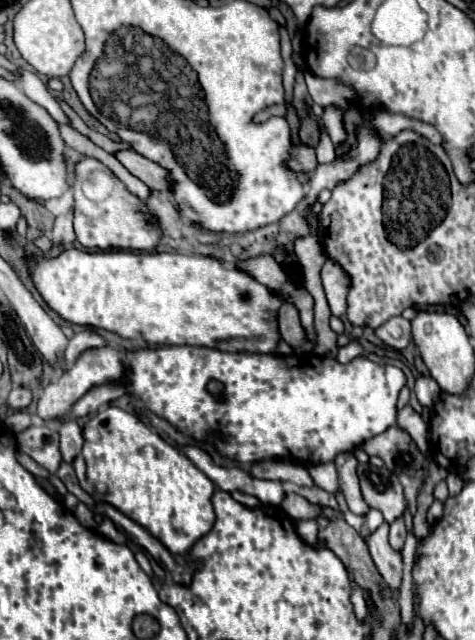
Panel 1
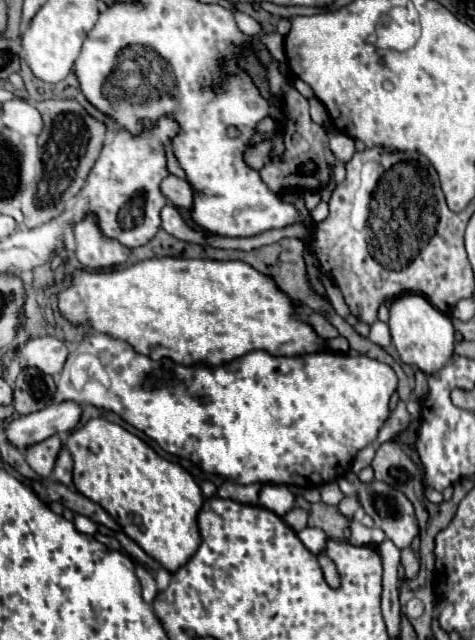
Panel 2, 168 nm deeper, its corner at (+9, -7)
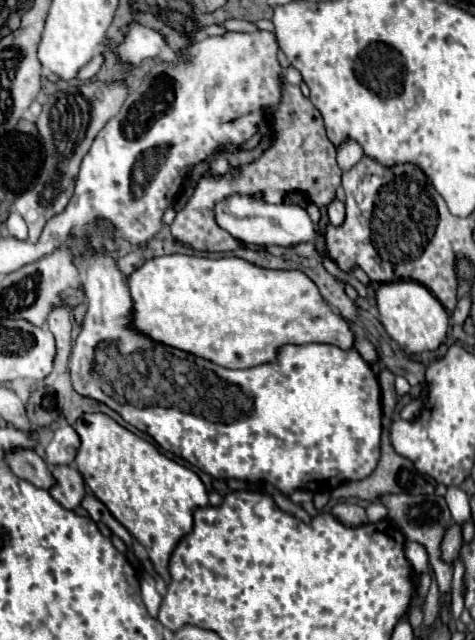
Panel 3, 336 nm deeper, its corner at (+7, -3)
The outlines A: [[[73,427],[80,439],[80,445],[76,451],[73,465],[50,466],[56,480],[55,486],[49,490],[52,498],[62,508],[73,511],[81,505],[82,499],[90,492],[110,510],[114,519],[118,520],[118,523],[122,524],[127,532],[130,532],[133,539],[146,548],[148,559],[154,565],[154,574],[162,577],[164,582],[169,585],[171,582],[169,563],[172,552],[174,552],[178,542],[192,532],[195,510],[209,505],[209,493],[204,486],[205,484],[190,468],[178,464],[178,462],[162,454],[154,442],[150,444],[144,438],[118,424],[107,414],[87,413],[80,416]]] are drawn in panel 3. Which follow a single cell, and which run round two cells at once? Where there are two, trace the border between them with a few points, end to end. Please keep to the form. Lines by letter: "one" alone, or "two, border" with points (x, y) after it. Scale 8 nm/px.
A: two, border (74, 464), (81, 478), (88, 492)

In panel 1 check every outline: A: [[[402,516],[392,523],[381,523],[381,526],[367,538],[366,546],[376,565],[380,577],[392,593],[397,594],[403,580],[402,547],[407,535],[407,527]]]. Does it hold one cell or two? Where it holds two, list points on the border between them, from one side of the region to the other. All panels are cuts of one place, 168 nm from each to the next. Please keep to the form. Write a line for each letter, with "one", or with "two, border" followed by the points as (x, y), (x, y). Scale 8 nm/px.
A: two, border (390, 524), (387, 541), (396, 550), (400, 551)

